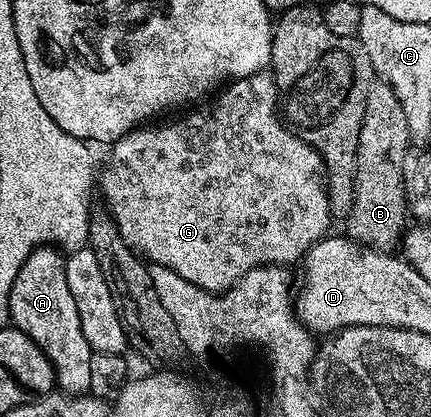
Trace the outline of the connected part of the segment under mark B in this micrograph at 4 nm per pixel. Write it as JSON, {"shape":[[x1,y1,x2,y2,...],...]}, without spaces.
{"shape":[[374,79,367,94,367,110,363,114,363,126,359,130,357,169,353,175,353,207,349,210,347,235,378,250,398,247,406,231,407,217,406,182,403,166,411,146,407,117,395,90,384,80]]}

